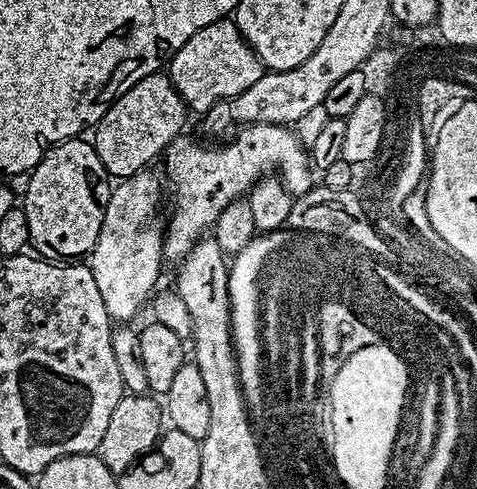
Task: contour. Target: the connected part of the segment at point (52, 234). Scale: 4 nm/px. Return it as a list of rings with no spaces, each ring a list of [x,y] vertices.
[[[83,136],[66,138],[50,147],[30,171],[27,191],[21,194],[25,220],[29,220],[30,249],[48,262],[71,264],[93,252],[113,193],[111,175],[105,164],[101,164],[94,145],[85,139]]]

